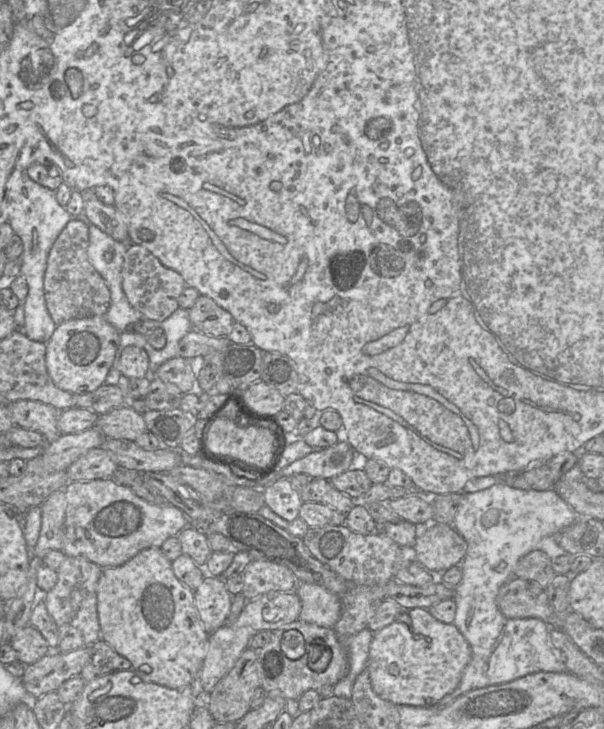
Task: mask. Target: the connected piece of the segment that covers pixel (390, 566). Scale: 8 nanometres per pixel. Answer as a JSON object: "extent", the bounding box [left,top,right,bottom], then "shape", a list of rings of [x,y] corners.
{"extent":[303,525,404,636],"shape":[[[333,525],[323,527],[309,527],[303,537],[303,542],[307,550],[320,562],[324,563],[335,573],[344,579],[352,581],[356,586],[341,596],[341,616],[333,627],[337,636],[354,635],[363,629],[368,628],[370,619],[374,616],[379,605],[384,600],[384,585],[391,579],[397,570],[397,559],[404,558],[404,551],[396,542],[385,535],[379,535],[375,532],[362,535],[352,531],[346,525]]]}

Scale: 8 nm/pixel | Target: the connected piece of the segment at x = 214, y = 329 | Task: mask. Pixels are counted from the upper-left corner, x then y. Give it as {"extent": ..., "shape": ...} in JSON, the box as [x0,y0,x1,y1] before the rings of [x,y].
{"extent":[188,294,235,336],"shape":[[[201,294],[188,313],[192,330],[208,336],[227,336],[235,322],[227,310],[220,307],[213,299]]]}

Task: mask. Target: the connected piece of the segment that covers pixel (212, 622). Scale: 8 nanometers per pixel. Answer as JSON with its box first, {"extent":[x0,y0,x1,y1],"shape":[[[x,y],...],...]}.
{"extent":[194,577,233,634],"shape":[[[205,577],[194,591],[195,605],[208,634],[225,624],[230,614],[233,596],[219,577]]]}

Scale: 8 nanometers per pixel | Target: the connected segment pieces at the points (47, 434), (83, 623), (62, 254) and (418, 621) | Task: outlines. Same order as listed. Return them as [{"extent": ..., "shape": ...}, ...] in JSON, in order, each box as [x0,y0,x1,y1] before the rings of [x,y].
[{"extent":[6,400,62,443],"shape":[[[32,400],[6,402],[14,426],[39,432],[46,443],[56,441],[62,434],[57,428],[61,411],[51,405]]]},{"extent":[44,556,102,653],"shape":[[[66,556],[56,570],[58,581],[46,593],[44,602],[49,615],[59,631],[58,648],[54,651],[67,653],[87,646],[101,639],[101,629],[97,611],[97,586],[102,568],[83,556]]]},{"extent":[44,220,110,325],"shape":[[[71,220],[49,252],[44,275],[44,295],[47,310],[56,325],[77,318],[104,316],[110,307],[110,290],[88,260],[88,245],[88,225],[82,220]]]},{"extent":[367,608,471,707],"shape":[[[414,608],[373,634],[367,670],[380,698],[395,705],[430,707],[458,686],[471,657],[469,643],[453,623],[438,621],[428,609]]]}]

